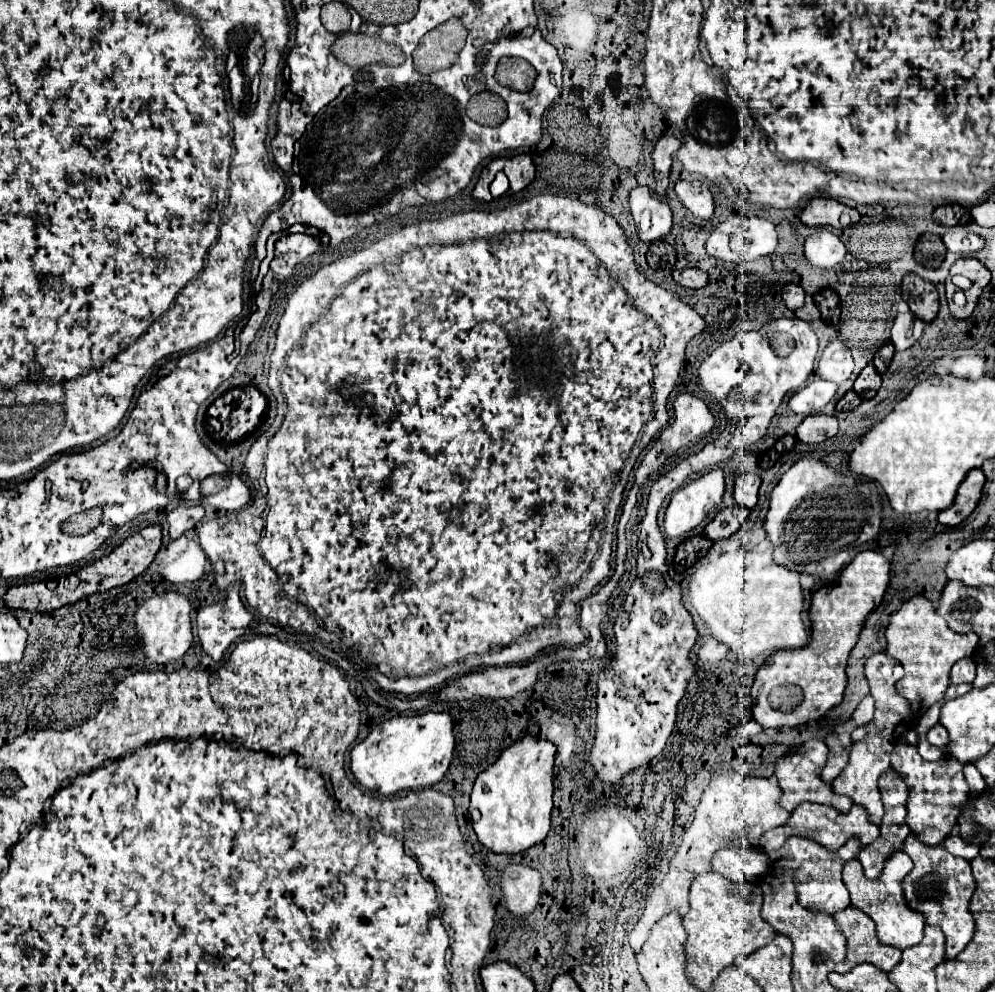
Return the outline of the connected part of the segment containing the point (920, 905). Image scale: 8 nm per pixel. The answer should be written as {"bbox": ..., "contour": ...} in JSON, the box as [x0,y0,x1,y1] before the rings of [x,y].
{"bbox":[903,833,975,959],"contour":[[[915,833],[907,837],[907,845],[903,849],[907,855],[911,855],[915,867],[903,881],[903,889],[907,895],[907,903],[915,907],[915,911],[921,911],[925,915],[927,925],[937,925],[945,933],[945,951],[947,959],[955,957],[963,947],[973,939],[975,931],[975,917],[969,909],[973,891],[975,891],[975,879],[971,873],[971,863],[963,857],[951,855],[943,845],[925,845]]]}

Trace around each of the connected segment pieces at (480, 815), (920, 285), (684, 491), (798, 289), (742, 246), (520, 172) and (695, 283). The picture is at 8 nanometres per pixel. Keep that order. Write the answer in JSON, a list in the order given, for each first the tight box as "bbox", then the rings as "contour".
[{"bbox":[469,737,555,855],"contour":[[[525,737],[485,769],[473,785],[469,815],[479,841],[493,853],[515,855],[541,843],[551,825],[555,745]]]},{"bbox":[901,275,939,323],"contour":[[[909,275],[905,277],[901,291],[905,295],[909,309],[919,319],[923,319],[925,323],[931,323],[937,317],[939,299],[937,299],[937,289],[933,283],[927,283],[917,275]]]},{"bbox":[665,469,725,537],"contour":[[[713,469],[673,493],[665,511],[667,537],[681,537],[703,523],[703,519],[721,507],[725,479],[721,469]]]},{"bbox":[781,283,805,309],"contour":[[[797,283],[785,285],[783,291],[781,291],[781,297],[783,297],[787,309],[799,309],[799,307],[803,307],[803,303],[805,303],[805,291],[803,291],[803,287],[797,285]]]},{"bbox":[705,215,777,263],"contour":[[[733,215],[727,221],[723,221],[707,239],[705,249],[711,257],[729,261],[729,263],[745,263],[755,261],[759,257],[771,255],[777,247],[777,231],[769,219],[761,219],[755,215]]]},{"bbox":[489,155,535,193],"contour":[[[515,155],[515,157],[509,157],[509,159],[499,157],[499,159],[491,161],[489,171],[491,173],[503,171],[507,175],[509,183],[511,183],[513,193],[525,189],[535,177],[535,165],[533,165],[529,155]]]},{"bbox":[673,269,707,289],"contour":[[[681,269],[681,271],[673,271],[673,279],[683,285],[683,287],[691,287],[691,289],[699,289],[707,285],[707,275],[699,269]]]}]

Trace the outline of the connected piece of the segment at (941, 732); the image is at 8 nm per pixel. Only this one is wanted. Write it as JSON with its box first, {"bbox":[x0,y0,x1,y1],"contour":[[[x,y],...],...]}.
{"bbox":[927,723,949,755],"contour":[[[937,723],[935,727],[931,727],[929,729],[929,733],[927,733],[927,739],[929,739],[929,743],[931,745],[935,745],[935,747],[939,747],[945,755],[949,755],[949,733],[945,731],[945,727],[941,725],[941,723]]]}

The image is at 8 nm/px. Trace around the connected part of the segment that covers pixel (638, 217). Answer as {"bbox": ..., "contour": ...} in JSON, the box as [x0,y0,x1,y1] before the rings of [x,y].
{"bbox":[629,187,671,241],"contour":[[[635,187],[629,193],[629,209],[641,241],[655,241],[671,231],[671,209],[665,201],[653,199],[647,187]]]}

